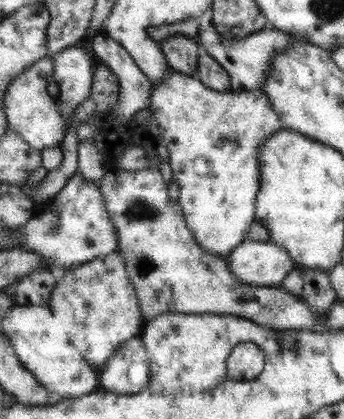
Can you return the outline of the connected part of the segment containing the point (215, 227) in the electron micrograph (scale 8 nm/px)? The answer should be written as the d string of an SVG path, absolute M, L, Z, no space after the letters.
M169 68L165 79L151 86L150 111L159 125L161 142L169 153L172 178L179 186L180 204L186 225L201 248L212 255L226 258L248 236L256 218L255 198L260 182L260 144L273 133L284 129L273 112L269 99L260 90L216 92L203 85L195 76Z

